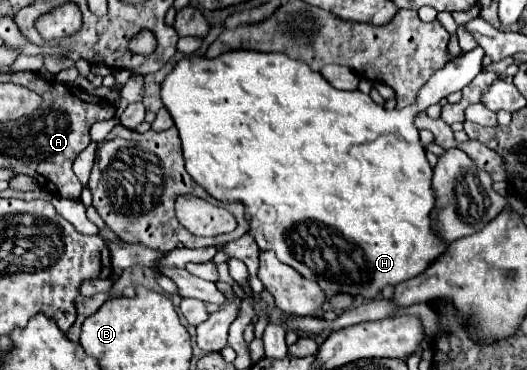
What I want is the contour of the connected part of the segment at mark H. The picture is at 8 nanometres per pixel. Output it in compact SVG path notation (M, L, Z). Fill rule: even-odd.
M477 47L477 49L473 49L473 51L469 51L469 53L465 53L465 55L461 55L459 59L455 59L455 61L449 61L443 69L439 69L423 87L421 87L421 91L419 91L419 97L417 97L417 101L413 103L413 105L409 105L409 107L403 107L401 111L399 109L393 109L393 111L387 111L387 109L383 109L381 105L377 105L369 95L365 95L365 93L361 93L361 91L339 91L339 89L335 89L335 87L331 87L323 77L321 77L321 73L315 73L315 71L311 71L305 63L295 63L293 59L287 59L287 55L279 55L279 53L271 53L271 55L259 55L259 51L231 51L231 55L219 55L219 59L205 59L205 57L197 57L197 55L191 55L191 57L185 57L185 59L181 59L177 65L175 65L175 69L165 77L165 81L163 81L163 85L161 85L161 99L163 99L163 103L165 103L165 107L171 111L171 117L173 117L173 121L175 121L175 127L179 129L179 135L181 135L181 143L183 143L183 155L185 155L185 167L187 167L187 173L201 185L201 187L205 187L215 199L219 199L219 201L237 201L237 203L243 203L245 205L245 219L251 223L251 235L253 235L253 239L257 241L257 245L265 251L265 249L273 249L275 253L277 253L277 259L279 261L283 261L283 263L287 263L287 265L291 265L293 269L297 269L301 275L305 275L305 279L311 279L311 281L317 281L319 283L319 287L325 291L325 293L347 293L347 295L361 295L361 297L365 297L365 299L375 299L377 295L381 295L381 291L383 291L383 287L385 285L399 285L399 283L403 283L403 281L407 281L407 279L411 279L411 277L415 277L415 275L421 275L435 259L439 259L445 251L447 251L447 243L443 243L443 239L439 239L435 233L433 233L433 229L431 229L431 211L433 211L433 207L435 207L435 191L433 191L433 187L431 187L431 175L433 175L433 169L431 169L431 165L429 165L429 161L425 159L425 149L423 149L423 145L421 145L421 141L419 141L419 129L413 125L413 119L415 119L415 115L419 115L419 113L425 113L427 111L427 107L429 105L437 105L441 99L445 99L447 95L451 95L451 93L455 93L455 91L461 91L465 85L469 85L473 79L475 79L475 75L483 69L483 65L481 65L481 61L483 61L483 55L485 55L485 51L481 49L481 47Z

